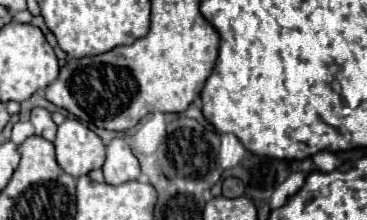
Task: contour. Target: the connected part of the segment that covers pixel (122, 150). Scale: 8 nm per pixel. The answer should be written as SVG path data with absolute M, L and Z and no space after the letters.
M112 139L112 143L106 147L106 163L102 165L102 171L104 181L110 185L122 185L126 181L138 179L140 165L126 139Z

